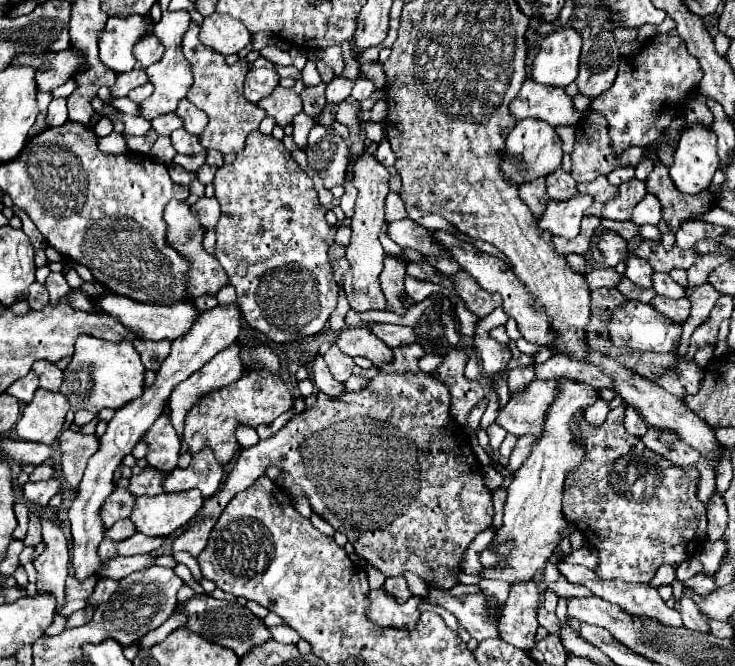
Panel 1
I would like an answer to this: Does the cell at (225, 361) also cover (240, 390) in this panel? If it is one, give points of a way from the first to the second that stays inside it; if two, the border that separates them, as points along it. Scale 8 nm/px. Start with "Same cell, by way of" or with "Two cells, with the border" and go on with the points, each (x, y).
Two cells, with the border (182, 436), (185, 432), (185, 417), (187, 413), (205, 395), (235, 383), (244, 373)

